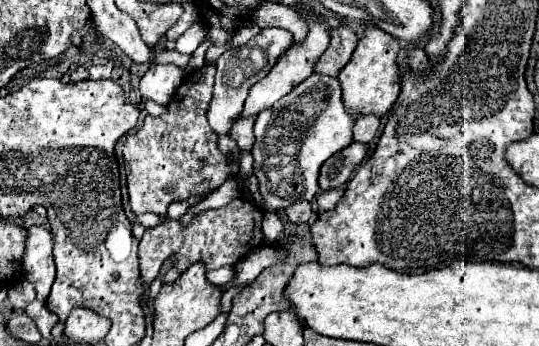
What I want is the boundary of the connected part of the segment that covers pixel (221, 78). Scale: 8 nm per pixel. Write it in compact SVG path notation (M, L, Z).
M262 29L248 43L228 49L220 55L220 59L216 63L218 73L216 73L214 97L212 97L210 111L208 111L208 121L214 127L214 131L218 131L218 135L224 135L230 129L230 119L236 119L236 115L242 111L250 87L268 75L268 71L274 67L278 55L282 55L282 51L286 51L286 47L290 47L292 41L294 41L292 33L286 29Z

